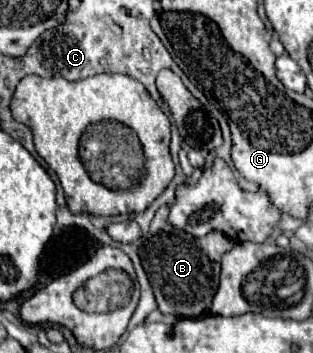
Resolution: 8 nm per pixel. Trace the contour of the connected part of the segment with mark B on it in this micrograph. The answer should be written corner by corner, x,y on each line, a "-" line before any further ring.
163,206
157,210
151,230
145,236
145,250
141,248
141,264
147,272
147,278
153,286
159,310
163,314
171,312
175,316
195,318
209,310
211,300
215,296
217,284
219,284
219,262
221,256
235,246
233,240
229,240
221,232
209,232
203,238
195,238
167,220
169,208

